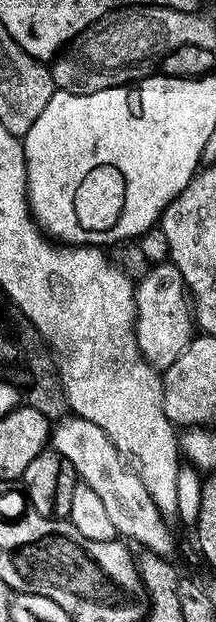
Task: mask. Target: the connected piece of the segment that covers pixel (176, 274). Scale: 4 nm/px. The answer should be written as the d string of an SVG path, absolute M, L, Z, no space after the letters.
M156 264L151 269L136 288L136 343L147 362L156 371L165 372L192 342L194 303L178 267Z

